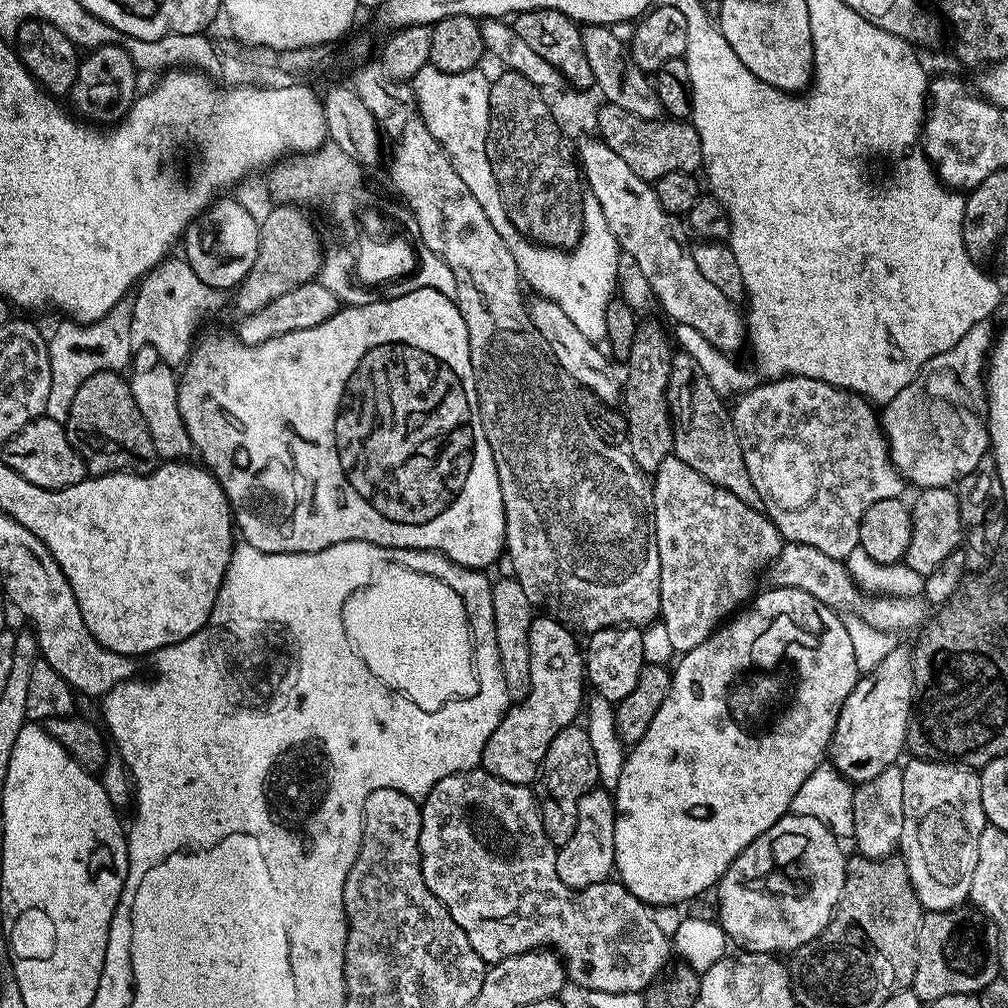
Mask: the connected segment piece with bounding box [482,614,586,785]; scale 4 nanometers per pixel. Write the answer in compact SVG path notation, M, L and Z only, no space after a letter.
M540 614L533 619L530 626L530 694L526 694L524 700L513 703L490 734L484 747L483 771L511 784L531 785L537 779L546 750L550 750L550 742L558 738L563 728L577 723L576 715L579 712L581 715L586 700L586 656L572 636L575 636L573 629L560 624L550 615Z

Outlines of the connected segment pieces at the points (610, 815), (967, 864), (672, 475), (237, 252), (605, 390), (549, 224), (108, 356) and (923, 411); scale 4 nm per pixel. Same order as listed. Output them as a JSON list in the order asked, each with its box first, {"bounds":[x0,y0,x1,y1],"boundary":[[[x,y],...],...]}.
[{"bounds":[556,786,616,888],"boundary":[[[597,786],[582,794],[578,802],[578,818],[574,834],[565,844],[559,845],[556,853],[558,878],[568,888],[589,888],[603,884],[613,875],[616,866],[614,854],[614,826],[616,825],[616,802],[613,793],[603,786]]]},{"bounds":[898,758,986,912],"boundary":[[[912,758],[908,765],[903,765],[902,774],[902,832],[898,852],[904,855],[902,863],[906,869],[907,883],[912,885],[916,893],[916,900],[920,903],[921,909],[928,912],[951,912],[952,909],[961,907],[968,900],[970,894],[970,882],[974,878],[974,866],[978,862],[978,838],[986,827],[984,811],[982,810],[982,798],[980,797],[980,778],[973,769],[966,768],[951,762],[938,760],[925,760],[923,758]]]},{"bounds":[650,454,782,654],"boundary":[[[675,454],[668,456],[666,462],[662,462],[662,466],[658,466],[658,470],[654,474],[654,479],[651,481],[650,487],[652,490],[652,521],[656,527],[658,562],[660,563],[659,619],[666,626],[667,634],[670,637],[670,642],[673,644],[676,653],[683,654],[694,650],[694,646],[706,642],[706,638],[712,635],[717,628],[721,627],[737,609],[747,605],[753,599],[754,593],[757,591],[756,579],[767,568],[769,571],[780,556],[782,537],[779,530],[772,525],[772,521],[768,519],[767,515],[759,507],[742,502],[740,498],[734,498],[734,494],[730,494],[726,490],[714,486],[706,478],[702,478],[702,474],[698,474],[698,470],[690,470],[690,466],[686,466],[686,462],[679,460]]]},{"bounds":[182,198,260,290],"boundary":[[[235,198],[220,200],[210,208],[189,224],[182,237],[183,255],[194,274],[198,274],[198,278],[202,278],[206,286],[217,290],[232,290],[244,283],[244,276],[250,266],[254,266],[254,254],[258,254],[260,226]]]},{"bounds":[526,295,622,405],"boundary":[[[533,295],[531,299],[532,301],[529,299],[526,304],[530,322],[534,326],[534,330],[538,334],[542,334],[542,338],[546,338],[552,351],[552,357],[558,362],[558,366],[562,366],[562,370],[566,370],[566,374],[570,374],[570,378],[576,381],[585,393],[587,393],[586,391],[593,392],[601,400],[599,402],[601,405],[615,405],[621,399],[622,384],[617,373],[615,376],[611,366],[608,365],[609,357],[606,355],[605,349],[597,341],[586,338],[586,334],[579,332],[578,326],[574,326],[574,322],[570,322],[570,318],[563,313],[560,306],[550,302],[544,296]]]},{"bounds":[486,70,585,248],"boundary":[[[509,70],[490,83],[486,154],[510,222],[533,244],[573,248],[584,225],[585,189],[577,160],[542,100],[540,87]]]},{"bounds":[45,298,134,425],"boundary":[[[125,298],[115,304],[103,316],[92,324],[82,324],[73,320],[62,320],[53,336],[49,337],[50,354],[50,393],[47,399],[45,415],[59,424],[65,425],[69,418],[70,406],[78,389],[90,378],[91,374],[100,372],[120,372],[129,367],[134,355],[132,331],[132,300]]]},{"bounds":[882,320,994,489],"boundary":[[[988,320],[978,322],[974,326],[970,326],[970,330],[966,330],[966,334],[962,334],[962,338],[958,338],[958,342],[954,342],[954,346],[950,346],[950,350],[940,352],[936,356],[931,356],[920,371],[915,373],[905,384],[903,390],[899,392],[893,400],[887,401],[882,408],[882,431],[888,441],[888,450],[890,459],[896,466],[896,471],[904,477],[909,485],[917,484],[917,489],[925,488],[952,488],[963,476],[973,472],[981,462],[986,459],[990,452],[988,443],[988,422],[986,419],[986,365],[994,343],[994,328],[992,332],[991,323]]]}]

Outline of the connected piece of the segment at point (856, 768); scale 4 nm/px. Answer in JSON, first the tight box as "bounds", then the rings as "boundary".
{"bounds":[832,646,913,786],"boundary":[[[894,646],[873,672],[861,675],[850,698],[846,698],[832,732],[832,767],[857,786],[895,765],[900,760],[900,751],[906,748],[908,719],[912,717],[913,707],[912,654],[907,647]]]}

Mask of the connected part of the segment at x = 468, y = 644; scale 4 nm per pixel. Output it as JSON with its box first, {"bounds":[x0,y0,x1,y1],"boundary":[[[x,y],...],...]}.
{"bounds":[340,562,480,712],"boundary":[[[385,562],[372,573],[372,578],[365,588],[359,588],[357,592],[352,593],[352,597],[344,603],[344,609],[340,611],[340,618],[344,621],[343,635],[348,637],[351,651],[360,657],[361,665],[381,664],[384,668],[396,668],[396,688],[401,692],[399,695],[427,712],[437,712],[439,708],[444,708],[450,703],[468,700],[471,696],[476,696],[480,689],[480,677],[474,659],[474,628],[468,618],[468,604],[450,585],[448,580],[440,580],[437,576],[427,576],[406,566]]]}

